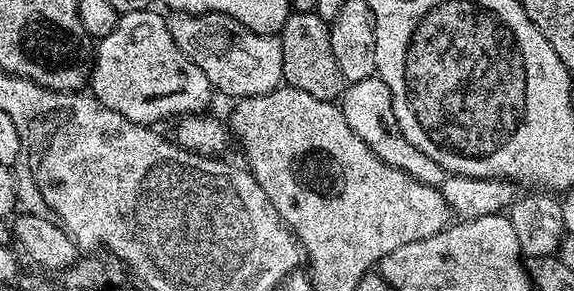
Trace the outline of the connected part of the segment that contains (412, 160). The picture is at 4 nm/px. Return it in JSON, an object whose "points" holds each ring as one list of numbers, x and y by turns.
{"points":[[374,75,348,82,339,98,339,104,343,111,343,119,347,119,347,127,351,127,351,131,355,131,355,135,359,135,359,139,363,139,363,143,367,143,367,147,371,147,371,151,375,151,375,155,383,159,383,163,411,175,411,179,419,183,440,187,447,175,445,169,439,167,435,159,427,159,427,155,423,155,419,147,411,147,411,143,407,143,403,131,399,131,399,123,395,123,391,91,381,77]]}

